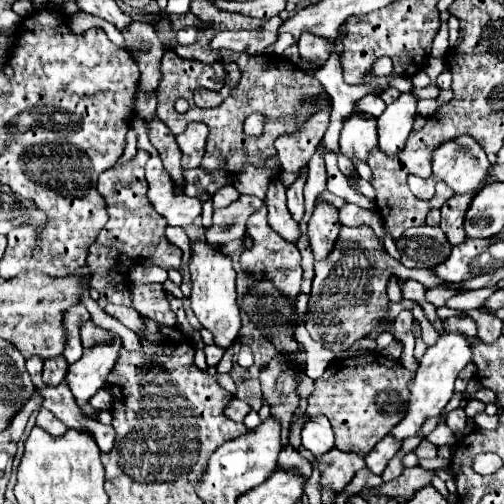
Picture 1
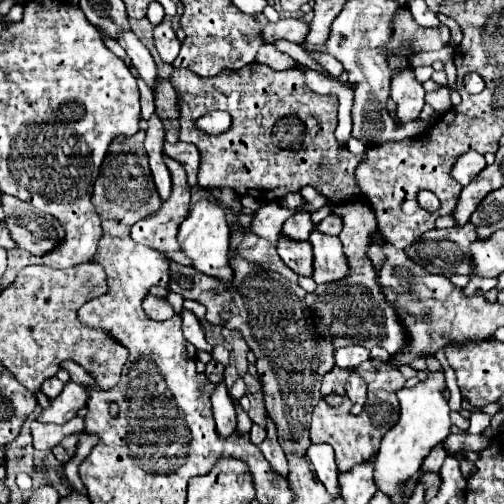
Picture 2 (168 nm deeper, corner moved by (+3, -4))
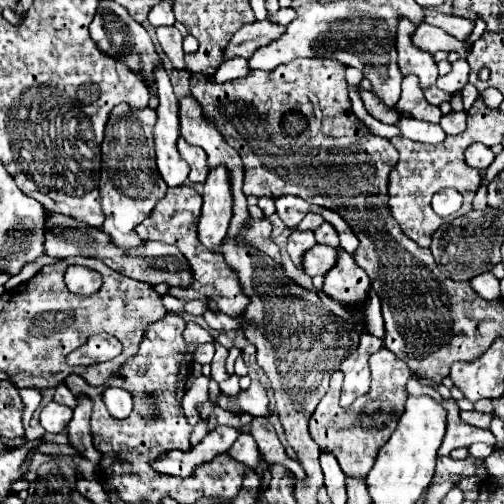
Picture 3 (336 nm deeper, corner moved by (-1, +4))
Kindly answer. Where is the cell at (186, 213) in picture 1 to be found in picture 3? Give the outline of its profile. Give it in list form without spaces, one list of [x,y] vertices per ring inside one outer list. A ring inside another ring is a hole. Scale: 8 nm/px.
[[[164,68],[154,72],[156,76],[156,92],[158,92],[158,122],[154,126],[156,138],[156,162],[158,172],[162,174],[168,186],[182,186],[188,178],[190,166],[176,150],[176,140],[180,138],[180,124],[178,124],[178,100],[172,92],[172,84]]]

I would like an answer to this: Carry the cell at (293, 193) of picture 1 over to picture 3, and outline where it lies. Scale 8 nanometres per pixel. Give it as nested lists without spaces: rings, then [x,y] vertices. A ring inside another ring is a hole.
[[[292,230],[290,238],[288,238],[288,254],[292,258],[292,262],[296,264],[296,268],[302,270],[302,256],[316,244],[314,232],[298,232]]]

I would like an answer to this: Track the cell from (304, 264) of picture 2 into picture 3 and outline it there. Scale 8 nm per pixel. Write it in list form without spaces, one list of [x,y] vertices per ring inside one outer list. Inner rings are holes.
[[[316,244],[312,250],[304,254],[304,272],[308,276],[318,276],[318,274],[324,276],[330,268],[334,268],[334,260],[338,260],[336,248]]]

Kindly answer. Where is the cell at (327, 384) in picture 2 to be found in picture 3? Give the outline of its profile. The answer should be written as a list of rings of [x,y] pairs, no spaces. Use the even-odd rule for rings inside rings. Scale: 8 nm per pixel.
[[[380,348],[378,352],[372,354],[372,386],[368,396],[362,396],[352,406],[342,408],[338,404],[342,376],[340,372],[334,372],[332,384],[324,400],[316,406],[310,418],[310,436],[318,444],[320,452],[330,452],[336,456],[346,476],[364,478],[374,466],[378,450],[386,444],[386,440],[390,438],[390,434],[398,424],[398,418],[404,412],[404,402],[408,398],[406,382],[410,376],[412,372],[402,360],[398,360],[390,350]]]

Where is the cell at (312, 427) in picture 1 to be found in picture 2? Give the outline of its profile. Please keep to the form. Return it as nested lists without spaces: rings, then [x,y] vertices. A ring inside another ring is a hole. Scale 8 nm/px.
[[[310,444],[308,448],[308,458],[318,474],[318,478],[322,480],[322,484],[328,488],[330,494],[338,492],[338,468],[334,462],[334,450],[330,448],[330,444]]]

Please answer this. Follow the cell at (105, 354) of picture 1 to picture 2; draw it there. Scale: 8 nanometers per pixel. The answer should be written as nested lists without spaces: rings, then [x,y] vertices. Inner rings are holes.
[[[68,380],[64,384],[64,390],[62,394],[52,400],[50,408],[48,410],[42,410],[38,420],[40,422],[54,422],[54,424],[64,424],[68,422],[70,418],[74,418],[78,414],[80,408],[86,406],[86,400],[88,400],[88,386],[84,384],[78,384],[74,380]]]

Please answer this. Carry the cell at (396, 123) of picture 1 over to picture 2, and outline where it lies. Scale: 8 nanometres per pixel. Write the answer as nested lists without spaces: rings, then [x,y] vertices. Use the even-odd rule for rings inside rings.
[[[412,68],[398,72],[392,78],[392,90],[390,90],[390,98],[396,104],[396,114],[394,118],[400,122],[398,126],[404,126],[410,120],[416,120],[422,106],[424,106],[424,88],[422,84],[414,78]]]

